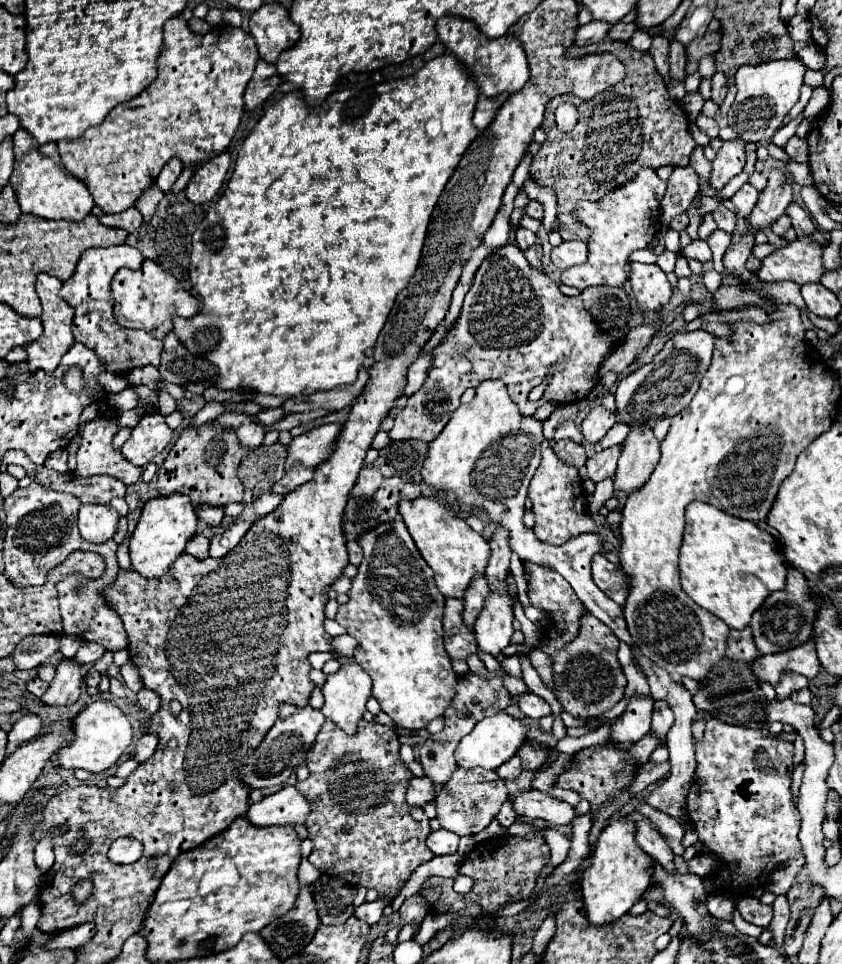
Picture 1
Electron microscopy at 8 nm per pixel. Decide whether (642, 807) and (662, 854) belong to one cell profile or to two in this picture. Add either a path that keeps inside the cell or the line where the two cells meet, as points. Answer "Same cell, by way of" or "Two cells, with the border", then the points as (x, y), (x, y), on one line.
Two cells, with the border (635, 811), (649, 817), (654, 826), (658, 827), (658, 830), (663, 834), (663, 837), (676, 856)

